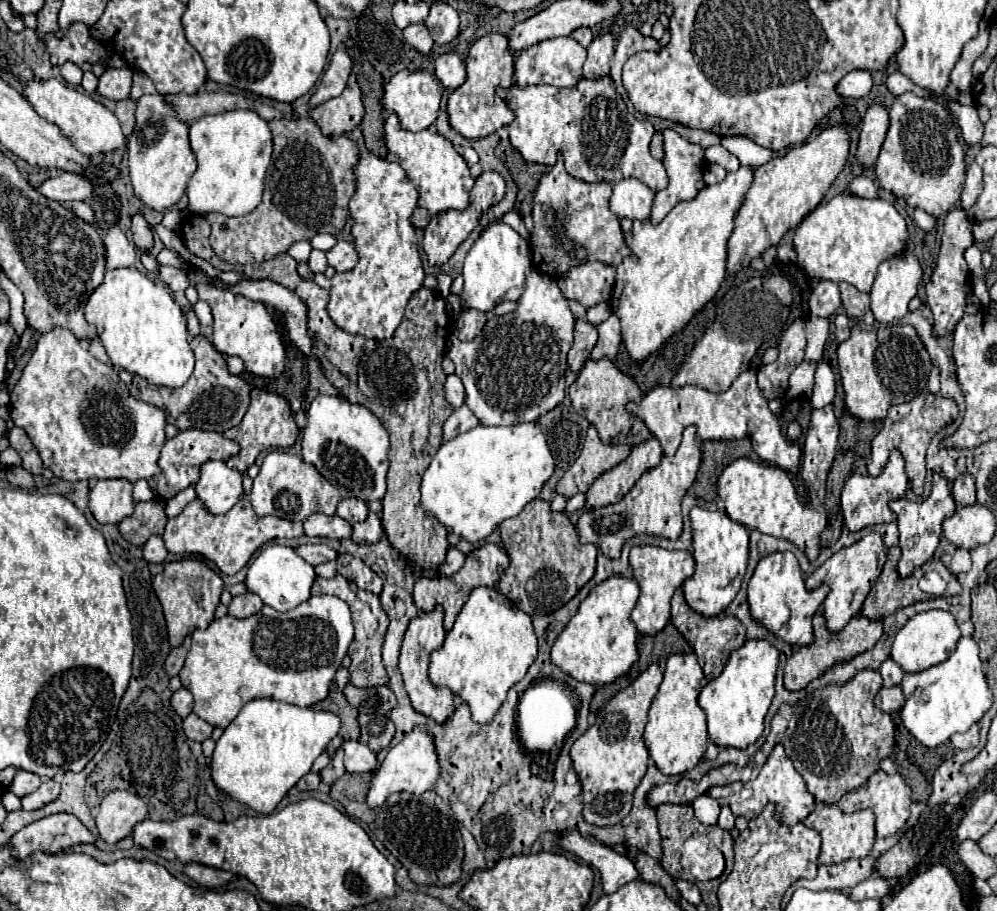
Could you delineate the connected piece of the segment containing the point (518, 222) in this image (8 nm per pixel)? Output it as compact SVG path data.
M510 211L510 213L506 213L504 217L502 217L502 223L506 223L506 225L510 225L514 231L518 231L524 239L528 239L528 231L526 231L526 227L524 227L524 223L522 223L522 217L516 213L516 211Z

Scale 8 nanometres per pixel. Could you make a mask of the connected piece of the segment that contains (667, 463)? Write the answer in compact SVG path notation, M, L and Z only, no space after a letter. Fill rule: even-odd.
M686 427L682 433L682 443L672 457L662 457L662 463L650 471L646 471L636 485L630 489L630 493L616 505L600 507L600 509L588 509L578 519L578 535L582 543L596 545L606 557L618 559L624 543L640 533L664 537L664 539L678 539L682 533L682 513L680 503L690 485L696 479L696 471L700 467L700 443L694 437L696 427Z

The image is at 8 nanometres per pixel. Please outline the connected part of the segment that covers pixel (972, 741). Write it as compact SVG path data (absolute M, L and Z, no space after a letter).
M972 725L966 733L956 733L950 737L952 745L956 751L962 751L962 749L970 749L970 747L976 747L978 745L978 731L980 731L980 725Z

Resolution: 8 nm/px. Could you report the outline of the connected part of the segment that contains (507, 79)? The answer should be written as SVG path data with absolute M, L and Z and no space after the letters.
M490 33L478 39L466 57L466 81L454 89L446 103L448 123L466 139L482 139L512 121L512 111L504 99L496 97L496 87L510 87L514 77L514 57L508 53L508 39L500 33Z

